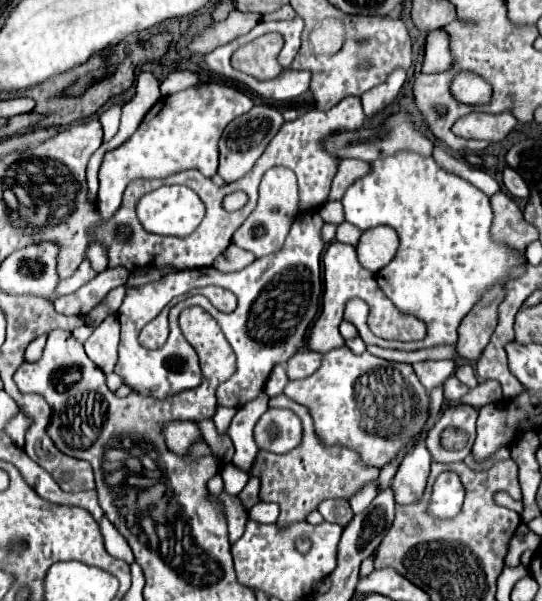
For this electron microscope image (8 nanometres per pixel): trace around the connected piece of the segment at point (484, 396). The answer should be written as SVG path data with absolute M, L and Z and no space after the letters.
M486 380L469 390L469 395L465 395L464 404L469 404L476 409L489 403L498 403L502 400L502 389L495 380Z

